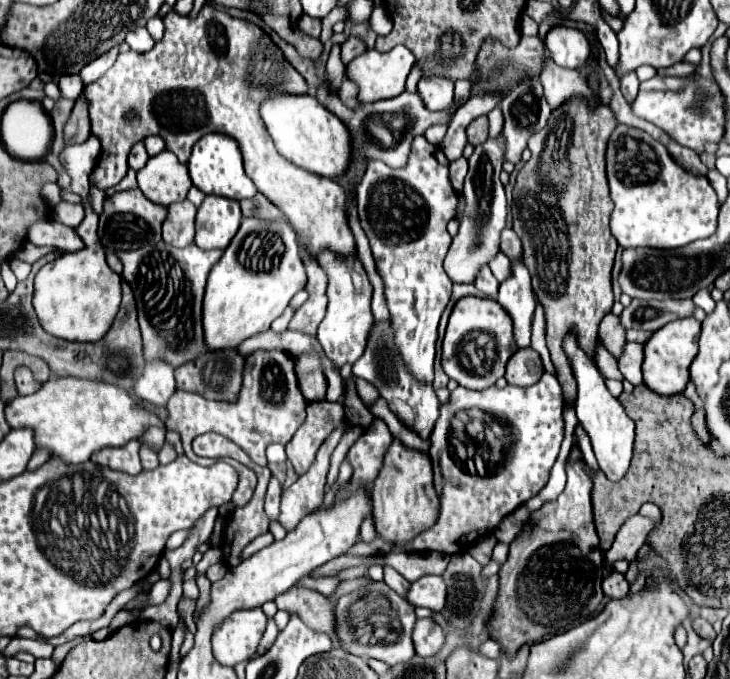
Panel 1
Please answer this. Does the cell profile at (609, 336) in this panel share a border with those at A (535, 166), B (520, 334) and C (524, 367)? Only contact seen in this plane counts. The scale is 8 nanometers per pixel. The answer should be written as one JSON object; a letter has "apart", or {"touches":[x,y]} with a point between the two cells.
{"A":{"touches":[599,325]},"B":"apart","C":"apart"}

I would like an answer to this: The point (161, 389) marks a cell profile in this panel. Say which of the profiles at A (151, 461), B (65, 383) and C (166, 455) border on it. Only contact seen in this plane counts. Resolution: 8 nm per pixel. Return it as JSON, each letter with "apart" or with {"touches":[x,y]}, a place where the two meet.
{"A":"apart","B":{"touches":[135,396]},"C":"apart"}

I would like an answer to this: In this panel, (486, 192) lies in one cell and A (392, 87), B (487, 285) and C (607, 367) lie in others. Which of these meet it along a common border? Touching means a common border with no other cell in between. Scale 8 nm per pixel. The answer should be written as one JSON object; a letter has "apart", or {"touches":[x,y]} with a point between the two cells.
{"A":"apart","B":{"touches":[479,272]},"C":"apart"}

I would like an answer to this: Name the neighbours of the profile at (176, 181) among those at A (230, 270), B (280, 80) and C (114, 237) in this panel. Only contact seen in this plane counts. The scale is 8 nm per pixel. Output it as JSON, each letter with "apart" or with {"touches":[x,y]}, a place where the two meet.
{"A":"apart","B":{"touches":[175,155]},"C":{"touches":[149,198]}}

